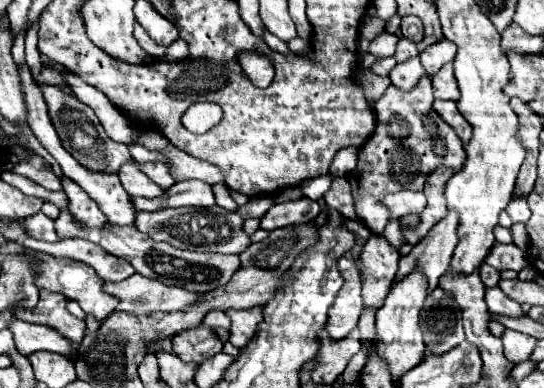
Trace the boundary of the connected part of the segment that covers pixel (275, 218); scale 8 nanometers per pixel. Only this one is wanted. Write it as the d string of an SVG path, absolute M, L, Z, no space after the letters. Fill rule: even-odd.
M309 198L287 202L287 204L275 204L261 218L261 230L271 232L287 224L303 224L307 220L317 218L317 214L319 214L319 204Z

